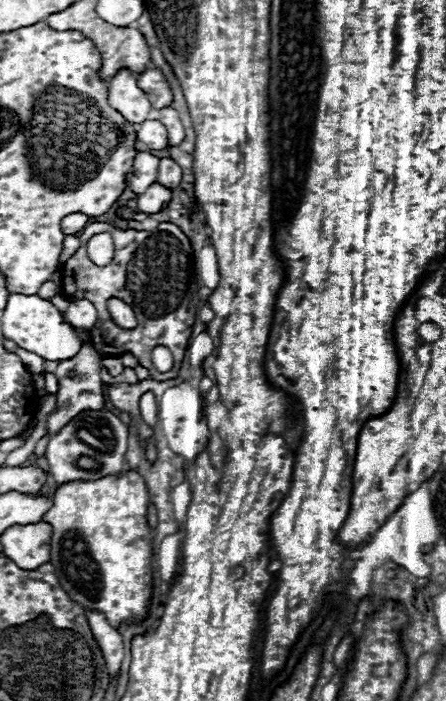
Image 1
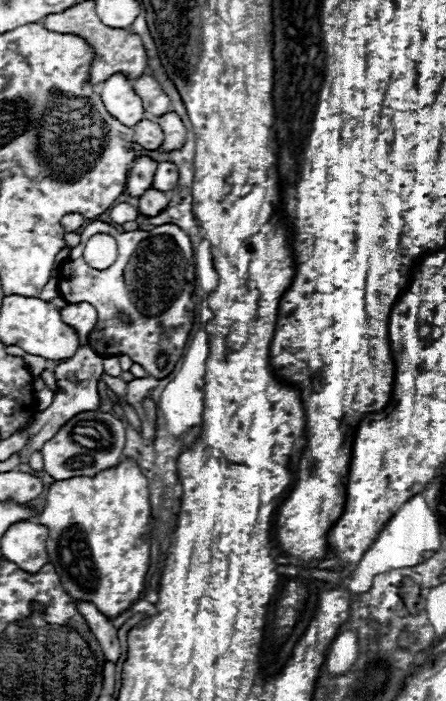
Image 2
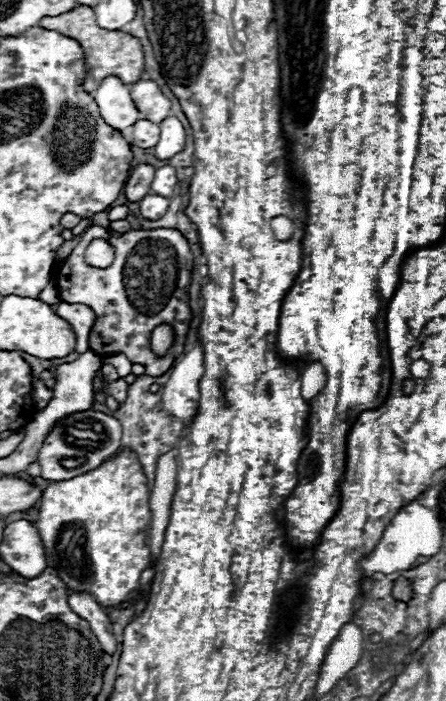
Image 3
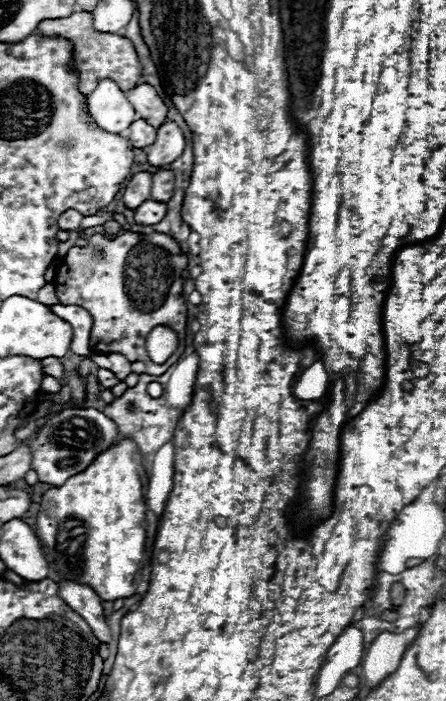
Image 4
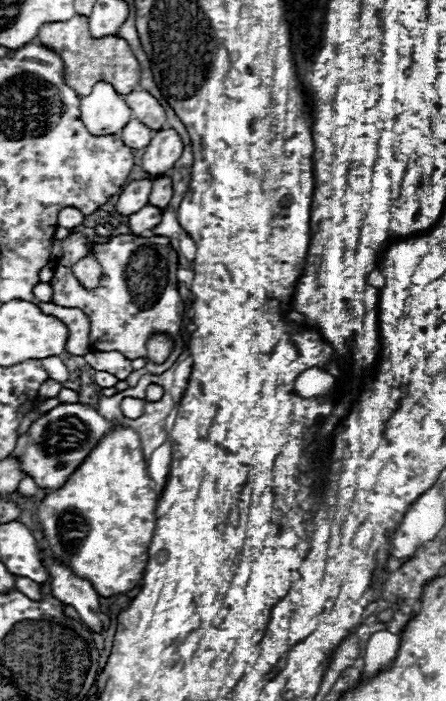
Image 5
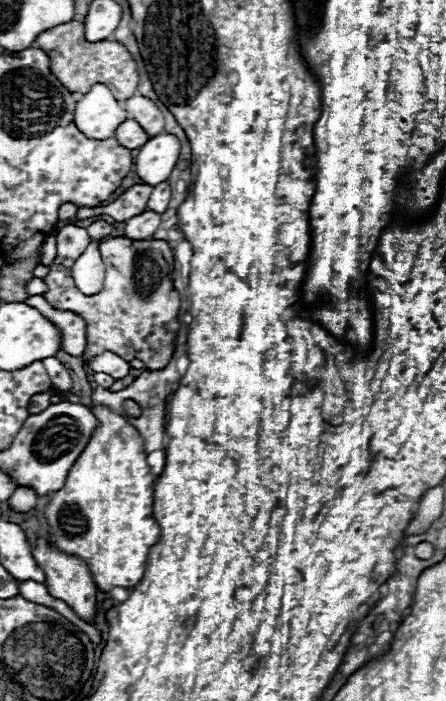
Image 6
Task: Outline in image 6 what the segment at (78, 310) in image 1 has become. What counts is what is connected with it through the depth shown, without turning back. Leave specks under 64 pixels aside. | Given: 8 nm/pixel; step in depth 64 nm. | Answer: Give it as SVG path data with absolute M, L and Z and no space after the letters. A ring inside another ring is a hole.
M30 296L26 304L40 310L42 316L50 318L62 330L62 350L70 356L82 356L86 350L86 322L70 312L70 310L56 310L52 308L42 296Z

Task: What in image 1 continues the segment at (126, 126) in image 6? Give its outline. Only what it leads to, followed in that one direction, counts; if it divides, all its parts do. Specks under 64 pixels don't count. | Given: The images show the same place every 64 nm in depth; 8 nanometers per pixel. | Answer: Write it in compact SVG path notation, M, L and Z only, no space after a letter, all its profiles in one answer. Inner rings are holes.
M146 120L138 126L136 130L138 140L144 142L150 150L164 150L168 148L168 132L164 128L164 124L160 124L158 120Z

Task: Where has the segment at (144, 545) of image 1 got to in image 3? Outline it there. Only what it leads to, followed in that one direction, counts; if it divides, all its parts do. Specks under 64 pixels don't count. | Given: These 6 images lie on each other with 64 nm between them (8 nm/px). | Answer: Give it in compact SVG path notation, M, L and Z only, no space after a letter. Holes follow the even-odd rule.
M130 450L118 452L116 458L104 462L90 474L82 474L62 482L50 482L50 486L42 494L42 506L36 526L42 534L48 566L58 570L58 576L70 590L92 594L104 610L116 608L122 602L138 596L140 574L150 564L150 546L144 544L152 522L148 496L150 492L146 476L136 454Z

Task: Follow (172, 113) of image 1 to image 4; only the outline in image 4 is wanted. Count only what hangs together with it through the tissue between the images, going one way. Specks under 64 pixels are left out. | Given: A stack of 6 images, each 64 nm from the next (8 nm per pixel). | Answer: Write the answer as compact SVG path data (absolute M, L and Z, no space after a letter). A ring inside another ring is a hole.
M166 120L160 128L158 128L158 138L152 146L148 146L148 162L152 166L158 168L166 168L170 162L174 162L174 158L178 158L178 154L182 154L184 150L184 134L180 130L180 126L172 120Z

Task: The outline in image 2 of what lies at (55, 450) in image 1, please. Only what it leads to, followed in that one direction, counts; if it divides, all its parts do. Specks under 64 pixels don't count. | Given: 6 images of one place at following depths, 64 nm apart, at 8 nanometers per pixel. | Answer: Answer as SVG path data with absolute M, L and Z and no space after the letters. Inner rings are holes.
M98 410L80 412L66 426L62 426L62 430L52 440L48 440L42 446L44 470L54 480L68 480L74 476L96 476L102 470L118 466L124 444L126 444L126 428L122 420L118 420L108 412L98 412ZM86 458L92 458L96 464L86 466L84 462Z

